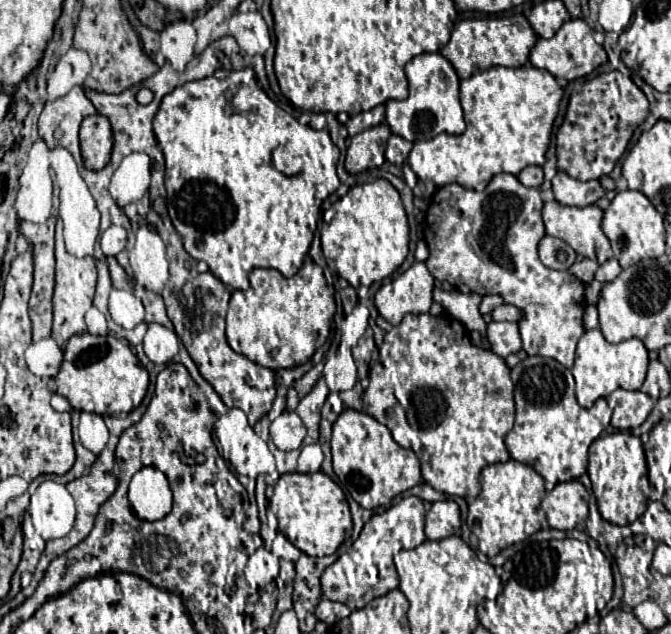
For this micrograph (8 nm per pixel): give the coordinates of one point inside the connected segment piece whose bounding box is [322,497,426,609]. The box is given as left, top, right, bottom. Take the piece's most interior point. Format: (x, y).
(367, 571)

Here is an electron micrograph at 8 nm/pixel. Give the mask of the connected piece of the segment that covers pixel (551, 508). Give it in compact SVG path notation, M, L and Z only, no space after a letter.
M580 481L558 483L542 499L542 509L552 529L574 529L588 519L588 491Z

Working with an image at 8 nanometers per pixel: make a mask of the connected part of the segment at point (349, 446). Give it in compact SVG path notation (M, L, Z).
M346 409L338 415L332 425L332 465L340 479L342 489L346 489L352 499L364 509L376 509L388 505L396 495L408 491L410 487L422 483L420 461L412 449L400 447L386 425L378 423L364 411Z

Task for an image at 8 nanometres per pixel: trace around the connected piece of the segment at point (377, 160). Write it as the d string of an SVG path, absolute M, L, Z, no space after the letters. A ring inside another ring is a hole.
M374 125L350 139L346 151L346 171L362 173L372 167L380 167L386 161L386 141L390 137L390 129L386 125Z

